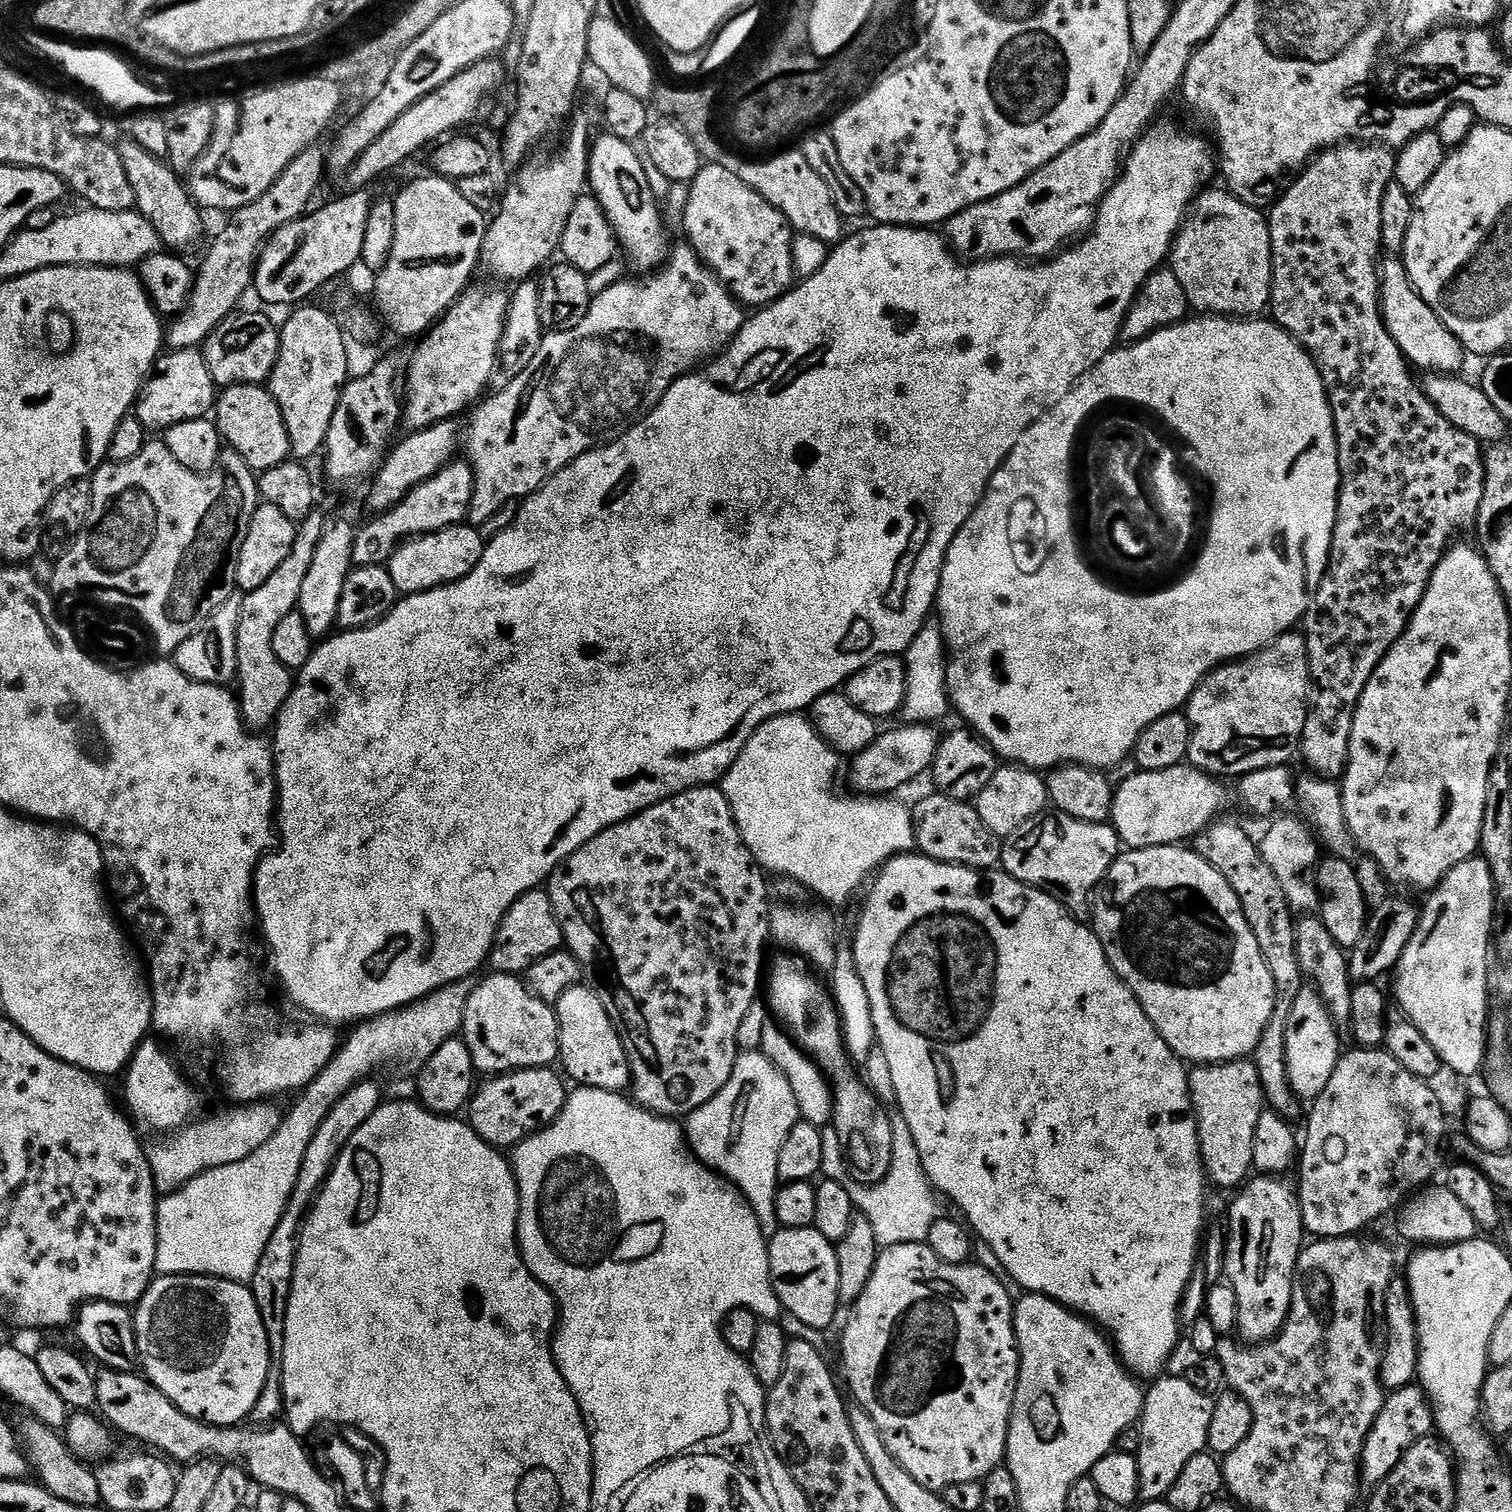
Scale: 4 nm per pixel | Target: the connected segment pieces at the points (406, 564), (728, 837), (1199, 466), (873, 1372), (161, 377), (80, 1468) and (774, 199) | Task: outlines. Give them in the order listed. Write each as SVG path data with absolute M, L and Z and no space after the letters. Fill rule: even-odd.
M467 523L455 524L429 536L417 536L405 541L388 559L386 565L390 578L394 578L397 593L413 596L419 592L429 592L444 584L453 584L470 574L484 553L486 541L475 527Z
M701 786L671 796L669 800L647 808L645 812L639 812L638 815L610 826L602 834L590 838L586 846L582 846L577 852L570 854L568 860L559 864L546 881L546 891L552 900L554 914L562 926L567 951L578 958L583 983L592 988L594 994L598 994L598 1002L606 1006L610 1022L614 1022L614 1026L620 1031L628 1064L632 1067L631 1095L635 1103L657 1116L686 1118L703 1104L710 1103L730 1081L738 1057L738 1029L742 1027L742 1018L746 1018L746 1010L750 1010L750 1006L762 992L762 973L766 968L764 943L769 943L770 940L768 884L764 879L766 873L742 842L742 834L734 822L723 791L716 786Z
M1200 314L1195 318L1158 330L1137 344L1117 347L1109 352L1106 358L1102 358L1102 362L1095 364L1083 376L1080 383L1075 384L1068 391L1066 398L1058 402L1058 406L1054 406L1046 415L1038 418L1038 422L1034 422L1034 426L1030 426L1030 430L1026 430L1026 434L1018 438L1018 446L1014 446L1012 453L1004 460L1003 466L990 478L982 502L974 510L972 517L964 523L962 530L958 530L954 542L950 542L950 550L946 554L940 575L940 589L936 595L938 616L940 612L938 627L944 633L944 646L948 654L948 698L951 707L955 711L957 708L961 718L965 720L961 721L970 726L971 731L980 739L985 740L1001 761L1019 764L1033 770L1051 770L1066 764L1081 764L1087 768L1112 770L1117 765L1125 763L1135 753L1140 735L1151 724L1158 722L1158 718L1171 712L1181 711L1192 697L1192 691L1203 682L1204 677L1219 668L1221 664L1252 656L1262 651L1266 645L1274 643L1279 636L1293 631L1303 621L1304 614L1308 611L1310 603L1308 580L1319 582L1324 577L1324 571L1328 569L1328 555L1336 521L1336 503L1340 497L1340 463L1332 407L1328 401L1328 391L1322 382L1322 374L1318 374L1318 366L1312 361L1310 354L1304 351L1302 345L1271 318L1225 318L1211 314ZM1100 459L1108 460L1112 468L1095 472ZM1096 491L1112 491L1117 496L1101 498L1100 513L1096 516L1100 528L1092 528L1092 495Z
M928 1243L899 1244L883 1249L870 1282L866 1282L866 1290L851 1305L848 1325L844 1328L844 1337L840 1340L840 1360L844 1363L842 1380L848 1383L847 1391L859 1407L864 1408L878 1422L878 1430L882 1430L882 1438L894 1454L894 1458L922 1486L931 1492L940 1494L944 1489L954 1486L958 1482L983 1481L995 1468L1005 1463L1008 1451L1008 1423L1012 1413L1012 1403L1016 1393L1016 1383L1020 1373L1020 1347L1016 1345L1016 1331L1014 1330L1014 1302L1010 1294L1006 1294L1002 1282L990 1275L985 1268L975 1262L966 1264L951 1264L942 1262L934 1250L930 1250Z
M195 348L181 352L169 351L156 361L144 391L134 405L134 414L149 433L163 434L170 426L178 426L178 422L205 419L213 411L217 399L218 385L212 380L203 351Z
M30 1415L23 1417L21 1424L15 1425L18 1437L18 1447L28 1457L28 1467L34 1473L35 1479L54 1498L62 1498L62 1502L70 1502L74 1506L86 1506L89 1510L101 1507L100 1491L98 1490L98 1478L95 1471L89 1467L80 1457L72 1454L65 1437L57 1429L46 1426L40 1420Z
M803 151L784 152L761 164L741 163L738 171L742 182L762 194L762 198L778 209L797 233L810 234L810 238L818 238L829 246L835 245L845 235L846 229L840 225L842 217L830 198L830 190L826 190L826 182L822 182L810 162L806 162Z

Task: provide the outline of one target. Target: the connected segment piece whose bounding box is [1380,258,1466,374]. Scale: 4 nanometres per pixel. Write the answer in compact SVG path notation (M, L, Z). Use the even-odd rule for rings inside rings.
M1388 259L1380 264L1380 309L1384 315L1386 330L1390 330L1390 338L1398 342L1409 365L1417 369L1428 368L1424 370L1432 374L1459 373L1461 371L1459 368L1463 366L1466 359L1462 342L1458 342L1458 338L1450 334L1442 318L1438 318L1438 314L1434 314L1434 310L1430 310L1427 302L1416 292L1408 277L1403 259Z

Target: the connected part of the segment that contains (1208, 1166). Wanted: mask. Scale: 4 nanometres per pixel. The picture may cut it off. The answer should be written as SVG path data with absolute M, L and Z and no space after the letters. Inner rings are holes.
M1251 1059L1231 1060L1225 1064L1202 1064L1188 1073L1188 1093L1192 1096L1192 1111L1196 1118L1200 1135L1200 1153L1204 1159L1204 1170L1209 1181L1220 1188L1241 1187L1253 1175L1254 1169L1254 1128L1258 1118L1266 1111L1264 1087L1255 1063Z

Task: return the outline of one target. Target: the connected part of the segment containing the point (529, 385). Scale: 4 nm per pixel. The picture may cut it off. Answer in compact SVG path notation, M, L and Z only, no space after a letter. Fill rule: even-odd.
M681 242L677 248L675 245L669 251L668 259L664 261L659 270L636 279L640 280L631 280L631 278L619 280L614 286L610 286L610 290L602 290L602 294L593 296L586 318L582 318L582 322L578 322L578 326L574 326L574 330L548 332L534 362L530 362L530 366L526 366L526 370L511 377L507 381L509 384L497 396L489 395L475 409L476 417L473 418L472 425L468 428L468 453L466 453L472 466L472 475L476 478L476 488L472 491L472 508L468 511L467 523L469 525L485 524L494 513L502 510L502 506L523 501L531 496L550 477L557 476L566 465L577 460L582 454L595 452L597 448L603 448L605 444L612 444L618 437L624 436L639 420L643 420L648 413L655 410L657 402L666 394L666 390L670 390L674 381L680 379L681 376L687 376L690 372L697 371L705 362L711 361L713 357L723 352L742 330L746 312L740 301L734 299L731 292L728 291L728 287L700 261L698 254L687 243Z

